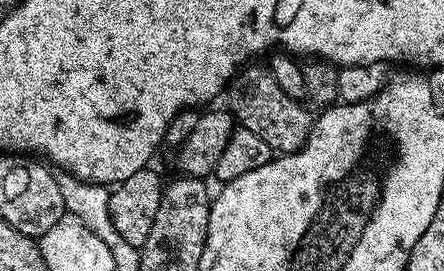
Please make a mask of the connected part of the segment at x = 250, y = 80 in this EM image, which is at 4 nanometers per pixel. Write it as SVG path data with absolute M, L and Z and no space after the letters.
M247 65L233 77L226 90L228 110L239 127L257 134L274 154L296 153L305 145L312 132L313 113L310 114L310 110L301 101L283 93L267 67L254 65Z

